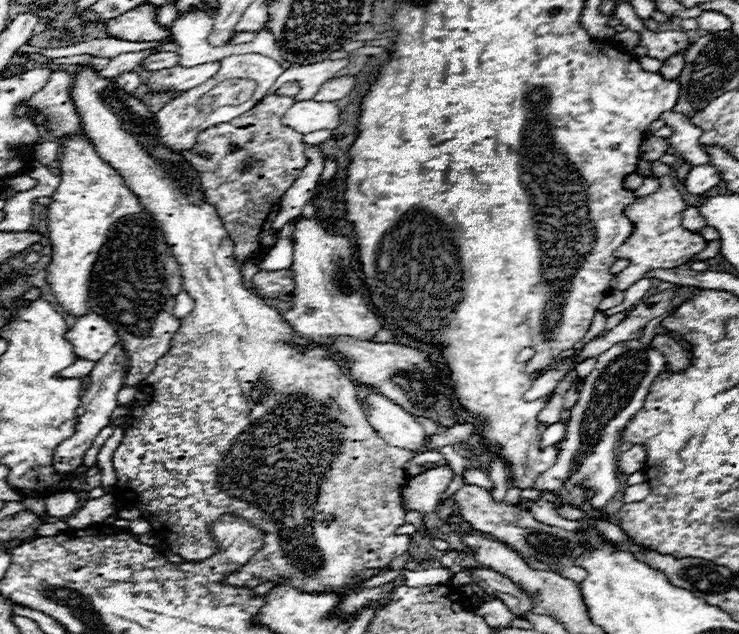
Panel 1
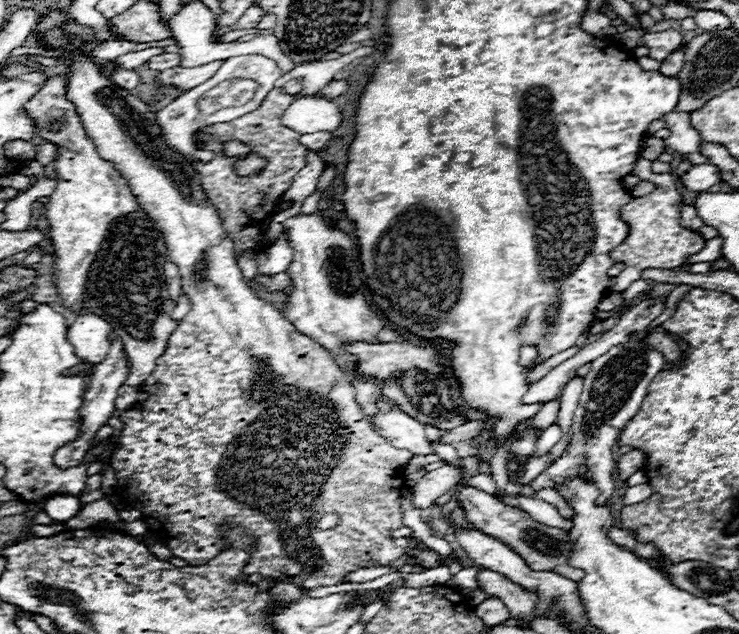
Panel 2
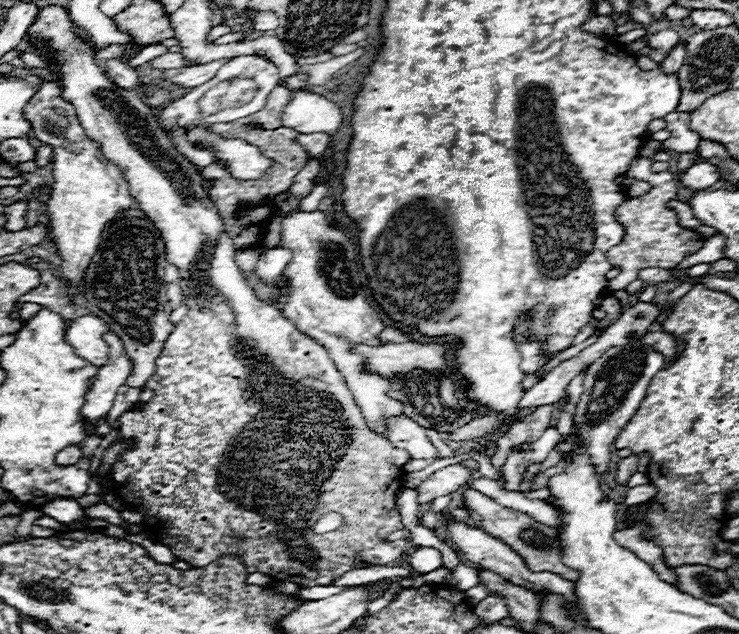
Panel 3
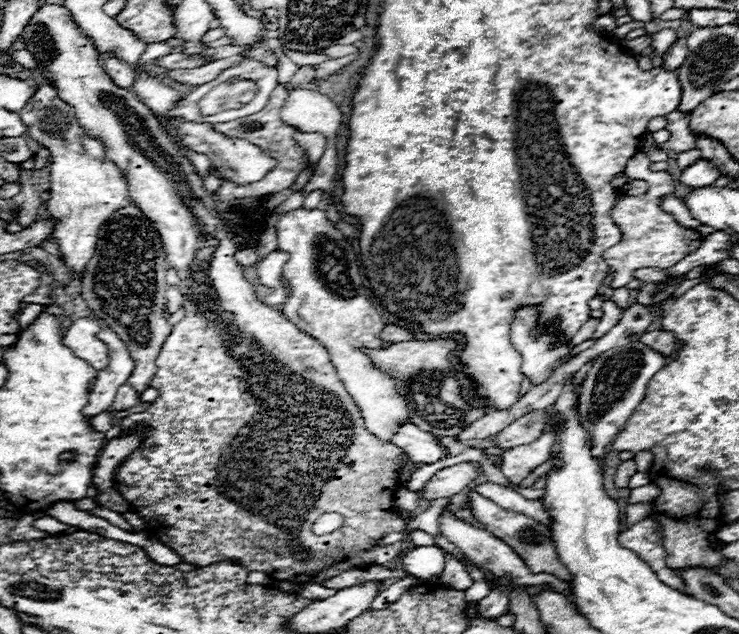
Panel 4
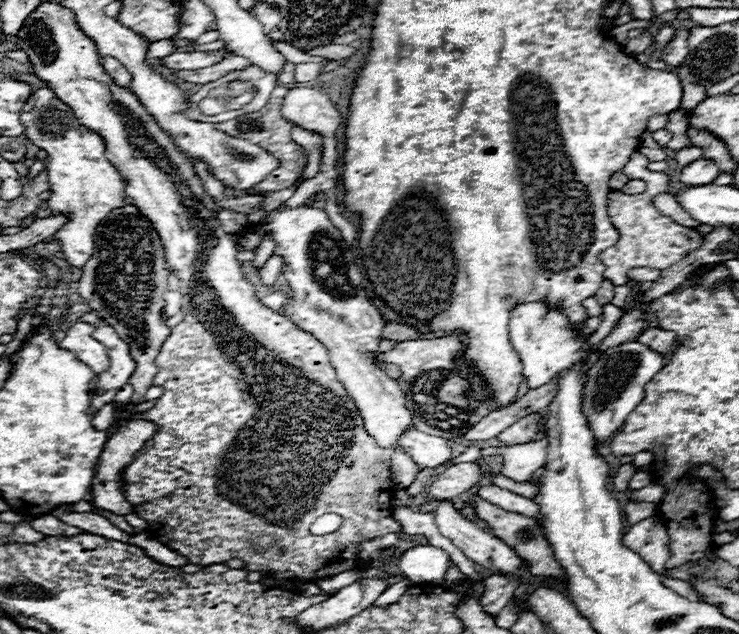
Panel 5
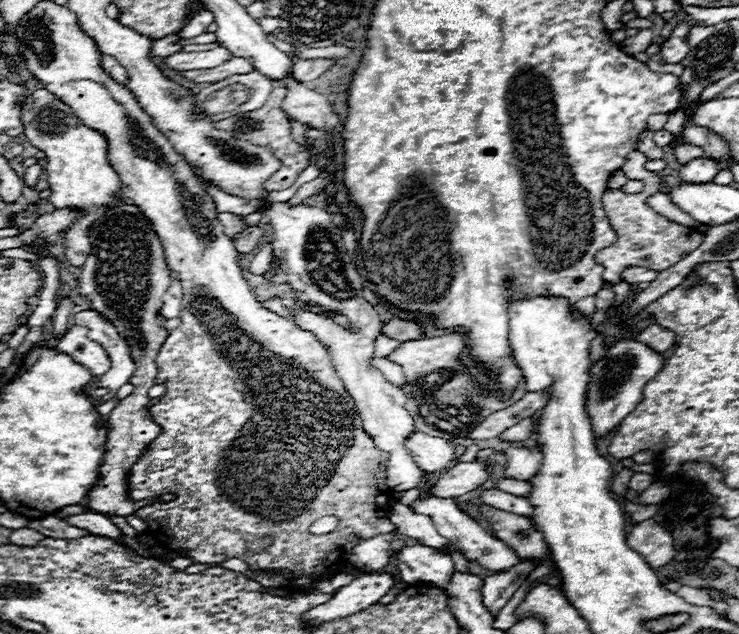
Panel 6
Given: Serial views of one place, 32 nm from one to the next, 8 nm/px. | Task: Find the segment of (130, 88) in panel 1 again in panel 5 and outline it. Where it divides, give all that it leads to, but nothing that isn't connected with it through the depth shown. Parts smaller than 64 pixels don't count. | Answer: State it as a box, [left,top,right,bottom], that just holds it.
[102,56,132,88]

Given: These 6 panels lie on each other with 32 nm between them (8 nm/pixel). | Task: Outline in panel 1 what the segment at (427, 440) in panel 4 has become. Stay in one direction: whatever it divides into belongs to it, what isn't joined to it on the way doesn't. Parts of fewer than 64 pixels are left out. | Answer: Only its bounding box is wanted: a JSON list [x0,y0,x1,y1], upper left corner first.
[364,394,424,450]

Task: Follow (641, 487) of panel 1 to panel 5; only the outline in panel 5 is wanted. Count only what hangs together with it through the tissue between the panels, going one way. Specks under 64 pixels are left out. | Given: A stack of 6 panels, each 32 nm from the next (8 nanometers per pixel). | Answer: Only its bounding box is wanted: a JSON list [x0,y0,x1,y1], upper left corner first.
[632,484,664,502]

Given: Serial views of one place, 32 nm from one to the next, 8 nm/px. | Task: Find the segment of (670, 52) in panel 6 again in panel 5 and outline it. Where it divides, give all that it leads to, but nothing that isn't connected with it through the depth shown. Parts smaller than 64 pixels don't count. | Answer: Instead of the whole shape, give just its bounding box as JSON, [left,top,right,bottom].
[662,30,688,66]

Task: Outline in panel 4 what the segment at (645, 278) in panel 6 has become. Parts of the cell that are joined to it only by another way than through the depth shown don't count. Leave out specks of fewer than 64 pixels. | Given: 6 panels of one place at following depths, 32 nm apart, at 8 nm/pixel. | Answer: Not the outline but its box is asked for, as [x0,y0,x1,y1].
[634,268,668,284]

